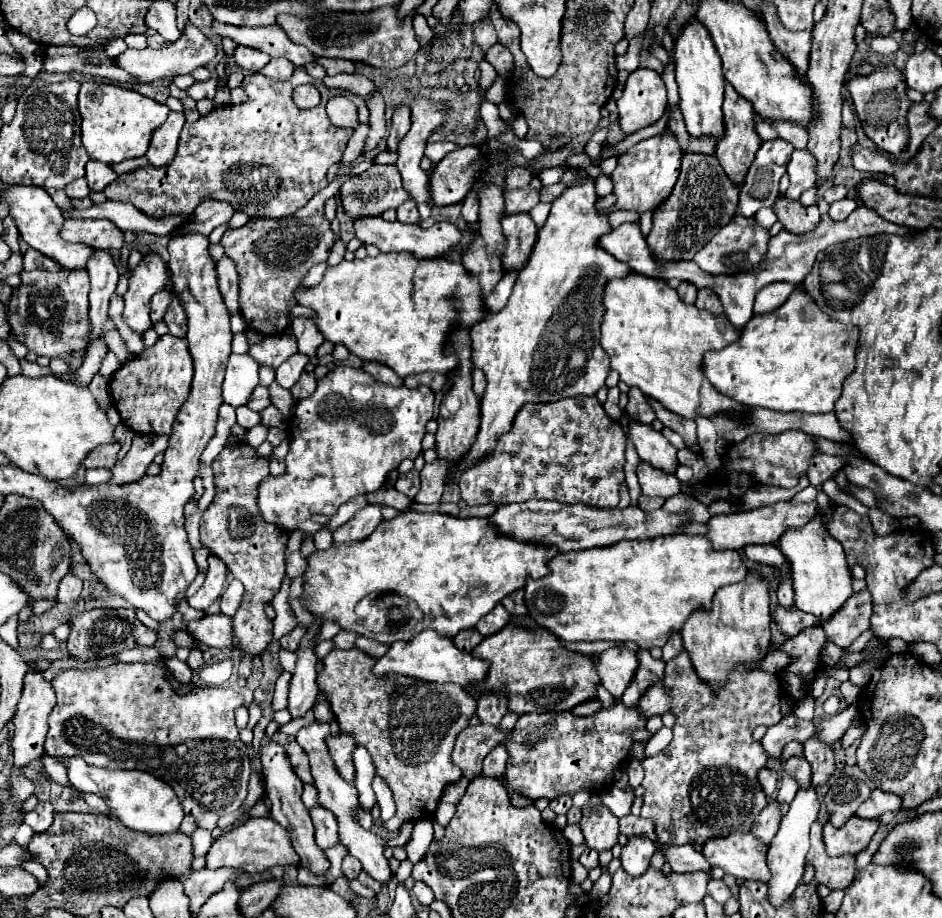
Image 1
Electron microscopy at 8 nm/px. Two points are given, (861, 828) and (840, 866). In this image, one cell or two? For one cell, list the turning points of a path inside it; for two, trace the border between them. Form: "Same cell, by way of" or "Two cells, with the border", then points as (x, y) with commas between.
Two cells, with the border (823, 826), (823, 838), (828, 855), (831, 855), (832, 857), (841, 857), (847, 855), (856, 856)

